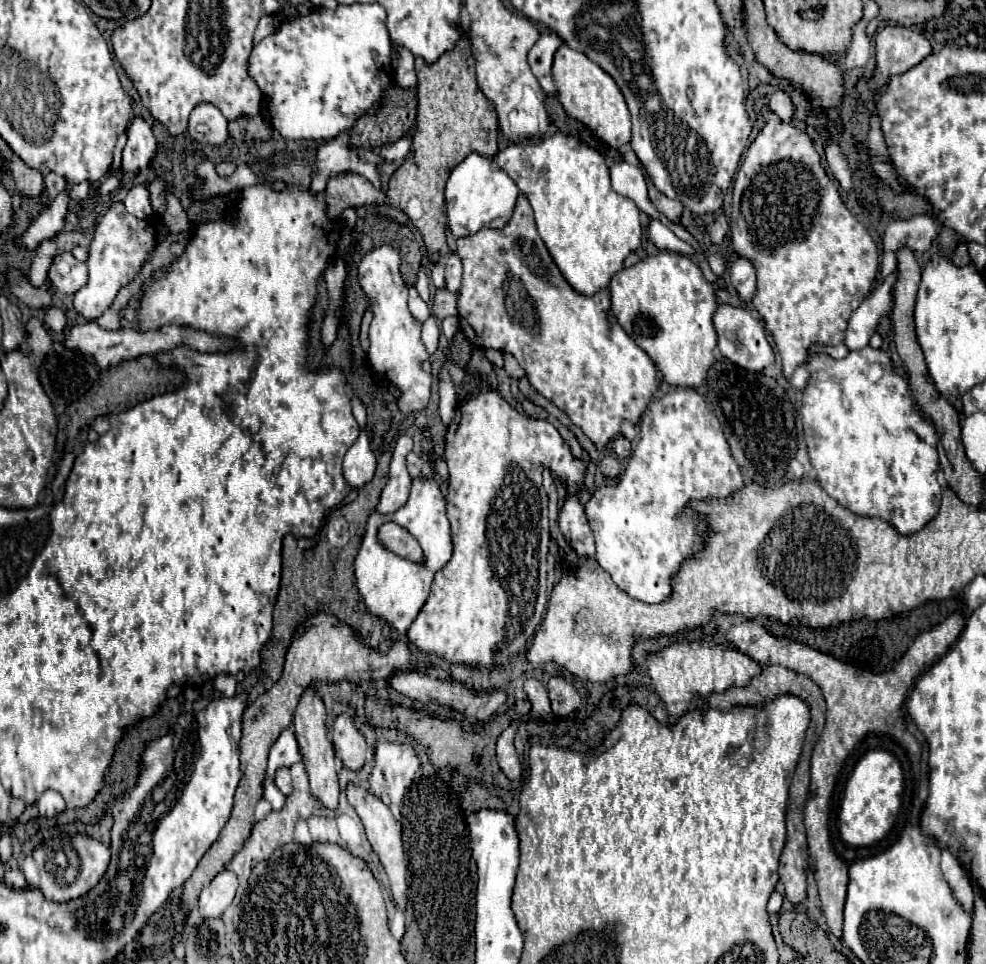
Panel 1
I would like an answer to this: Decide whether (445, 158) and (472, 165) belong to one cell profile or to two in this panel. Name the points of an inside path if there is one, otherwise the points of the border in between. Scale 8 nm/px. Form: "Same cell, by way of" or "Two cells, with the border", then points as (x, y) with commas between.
Two cells, with the border (448, 227), (445, 190), (446, 183), (455, 166), (458, 166), (467, 156), (474, 153), (493, 160)

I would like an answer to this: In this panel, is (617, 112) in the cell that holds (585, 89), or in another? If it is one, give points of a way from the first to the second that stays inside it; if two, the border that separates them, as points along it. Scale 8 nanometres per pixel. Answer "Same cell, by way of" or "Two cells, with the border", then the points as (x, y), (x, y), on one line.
Same cell, by way of (604, 112)

